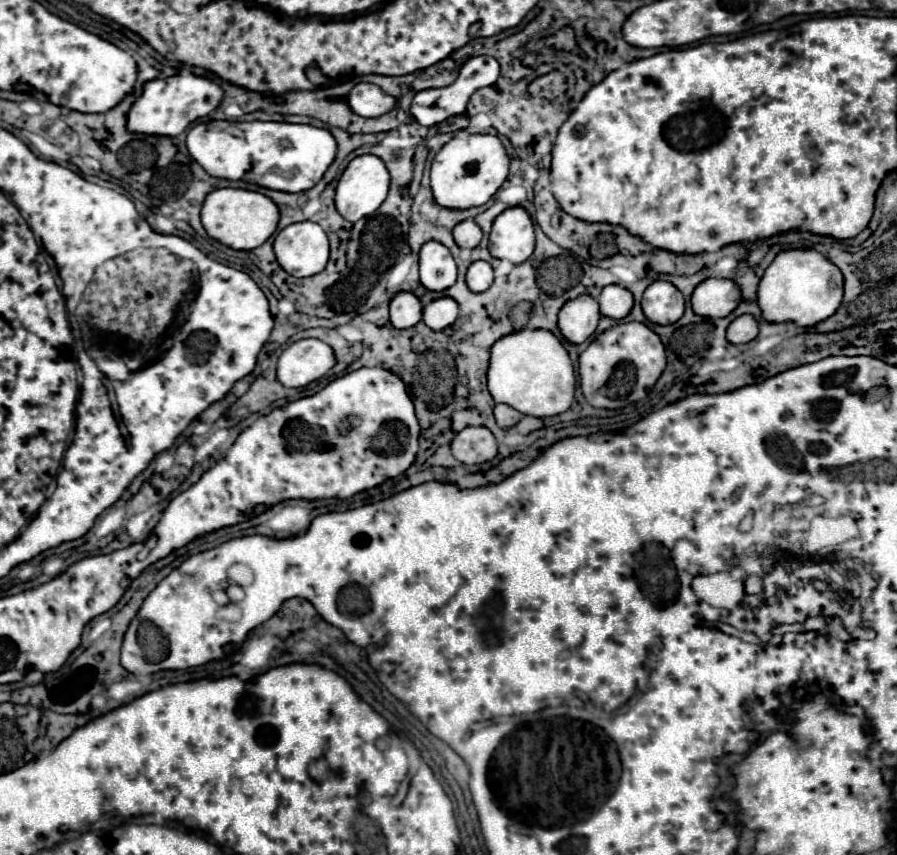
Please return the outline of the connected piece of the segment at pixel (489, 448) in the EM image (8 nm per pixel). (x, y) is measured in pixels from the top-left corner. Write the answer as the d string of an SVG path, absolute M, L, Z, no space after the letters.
M467 427L455 435L451 451L457 461L465 465L475 465L497 455L497 441L487 427Z

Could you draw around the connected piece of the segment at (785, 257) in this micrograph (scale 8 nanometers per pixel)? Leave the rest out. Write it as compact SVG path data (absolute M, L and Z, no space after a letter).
M787 249L777 253L773 263L765 269L757 303L767 321L793 321L801 327L811 327L831 317L843 299L843 273L823 253L815 249Z

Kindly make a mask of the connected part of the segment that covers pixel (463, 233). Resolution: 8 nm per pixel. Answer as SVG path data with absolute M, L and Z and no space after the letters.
M465 219L465 221L461 221L459 225L453 227L453 237L455 237L459 247L473 249L473 247L479 245L479 241L483 237L483 231L473 219Z

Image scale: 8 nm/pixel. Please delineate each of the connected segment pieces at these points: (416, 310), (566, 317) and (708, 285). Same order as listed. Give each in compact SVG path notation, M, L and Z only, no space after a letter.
M399 291L389 305L391 311L391 323L397 329L409 329L415 327L421 321L421 301L411 291Z
M583 295L567 301L559 311L559 329L563 337L571 343L583 343L597 329L601 319L601 309L595 297Z
M709 277L699 283L691 297L691 307L701 317L727 317L741 301L741 289L733 279Z

